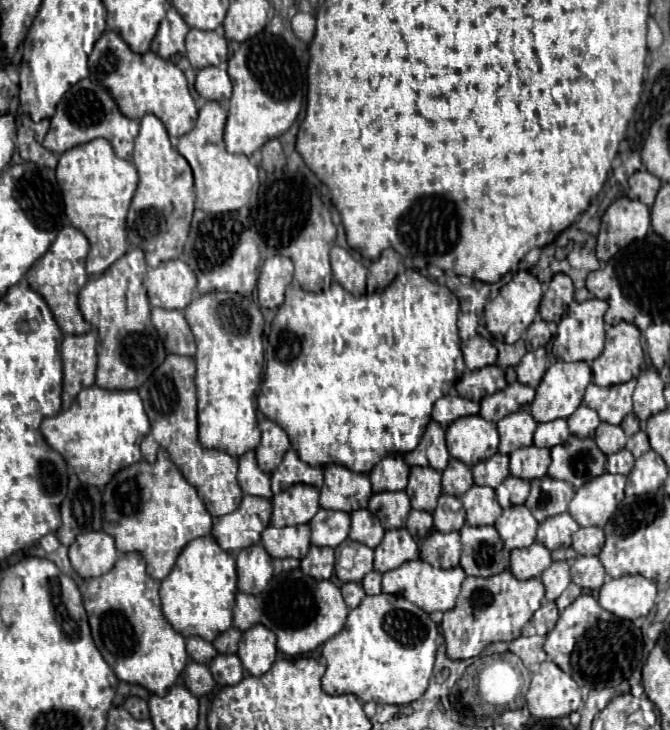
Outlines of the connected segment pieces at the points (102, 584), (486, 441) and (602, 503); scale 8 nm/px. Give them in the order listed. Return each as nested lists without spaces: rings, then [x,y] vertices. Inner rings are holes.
[[[138,553],[122,555],[106,575],[90,579],[88,591],[84,593],[84,607],[88,611],[92,639],[100,649],[104,661],[108,661],[108,665],[112,667],[118,679],[140,685],[158,697],[162,697],[168,691],[168,687],[176,683],[178,675],[182,673],[188,661],[188,653],[184,647],[186,643],[184,643],[184,637],[178,631],[174,631],[170,623],[164,619],[160,609],[158,583],[150,575],[146,575],[146,563]]]
[[[480,415],[460,417],[446,429],[446,443],[448,453],[454,459],[472,467],[498,451],[496,423],[486,421]]]
[[[604,473],[600,477],[594,477],[588,481],[588,485],[582,485],[576,491],[574,499],[568,505],[568,513],[576,517],[580,527],[604,527],[610,515],[616,511],[616,505],[624,499],[624,485],[624,475]]]

